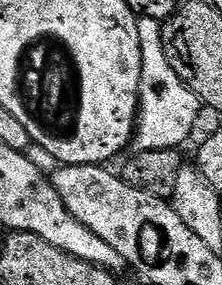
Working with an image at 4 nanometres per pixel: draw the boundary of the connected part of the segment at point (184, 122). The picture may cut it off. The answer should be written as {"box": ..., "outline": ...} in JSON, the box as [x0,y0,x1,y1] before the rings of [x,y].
{"box":[134,16,202,152],"outline":[[[141,16],[138,19],[138,38],[142,48],[142,76],[140,82],[140,110],[134,133],[136,152],[150,150],[179,149],[192,136],[196,128],[196,119],[200,116],[202,105],[198,97],[192,93],[174,74],[174,66],[166,58],[166,50],[162,46],[162,24],[154,18]]]}

